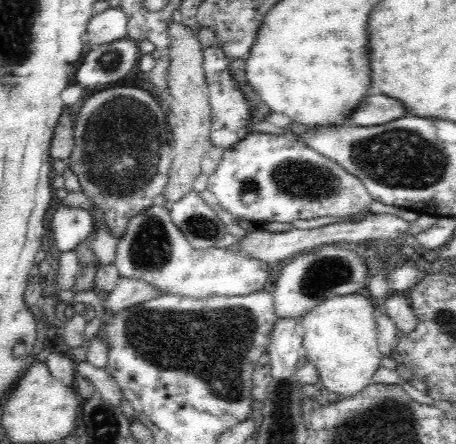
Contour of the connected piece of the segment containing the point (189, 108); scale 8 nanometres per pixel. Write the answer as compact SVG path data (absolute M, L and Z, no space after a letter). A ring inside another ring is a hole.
M170 23L169 27L169 57L171 65L167 73L169 91L173 95L171 105L171 145L172 164L170 167L168 182L164 189L164 197L168 201L168 207L177 203L184 195L194 190L195 178L202 173L201 162L205 153L213 147L211 145L211 118L212 109L205 84L203 64L203 49L197 41L196 35L182 23Z

